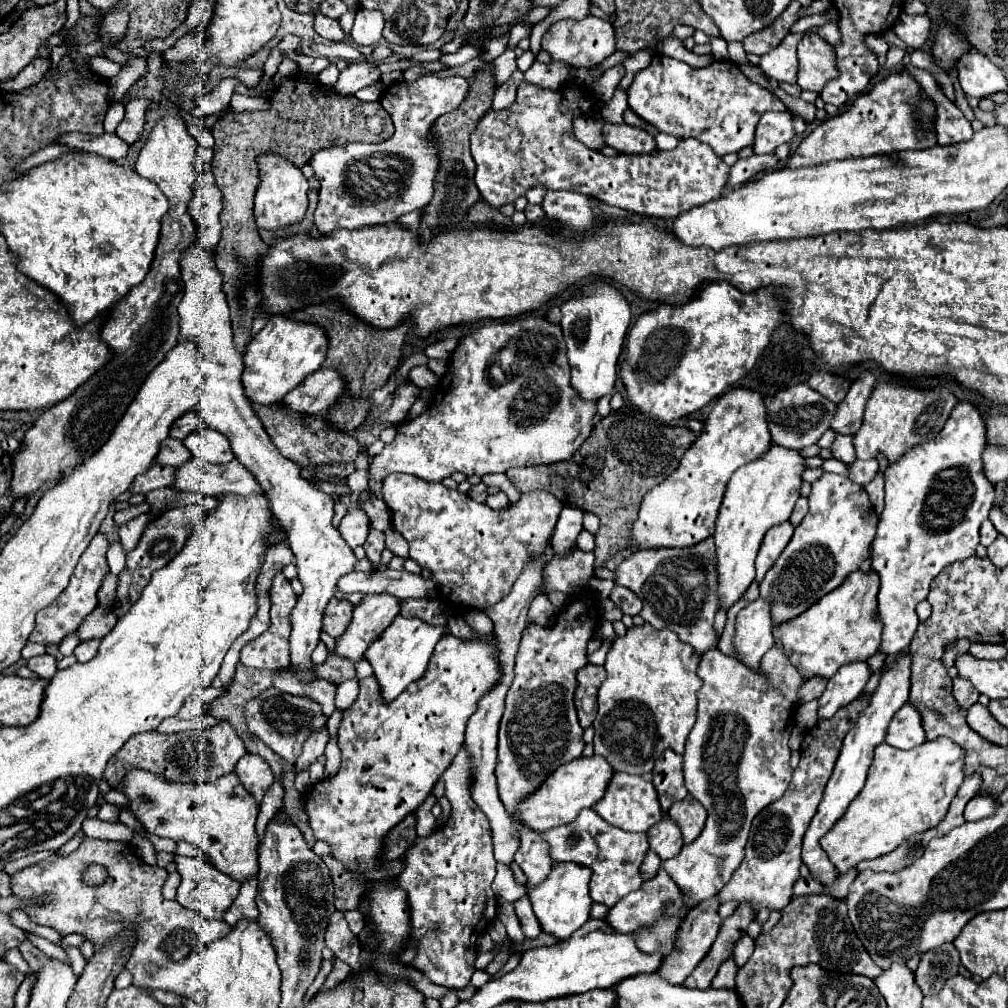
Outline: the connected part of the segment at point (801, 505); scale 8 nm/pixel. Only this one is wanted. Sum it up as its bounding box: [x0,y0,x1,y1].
[790,498,808,526]

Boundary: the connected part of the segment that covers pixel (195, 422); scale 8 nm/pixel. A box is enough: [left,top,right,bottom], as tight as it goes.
[170,410,202,440]

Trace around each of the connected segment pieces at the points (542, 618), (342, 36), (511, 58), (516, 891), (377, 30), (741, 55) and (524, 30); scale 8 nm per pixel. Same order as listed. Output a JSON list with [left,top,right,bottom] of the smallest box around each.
[[528,594,556,624],[314,12,348,42],[494,50,516,86],[491,863,526,902],[352,10,384,46],[728,42,750,64],[508,24,534,48]]

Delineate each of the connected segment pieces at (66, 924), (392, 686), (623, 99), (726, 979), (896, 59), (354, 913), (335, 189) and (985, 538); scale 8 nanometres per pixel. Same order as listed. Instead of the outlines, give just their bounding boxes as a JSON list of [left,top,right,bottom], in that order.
[[10,838,232,998],[366,614,447,702],[601,89,627,124],[712,956,738,988],[880,48,905,70],[344,910,364,936],[310,74,468,236],[980,520,1000,546]]

